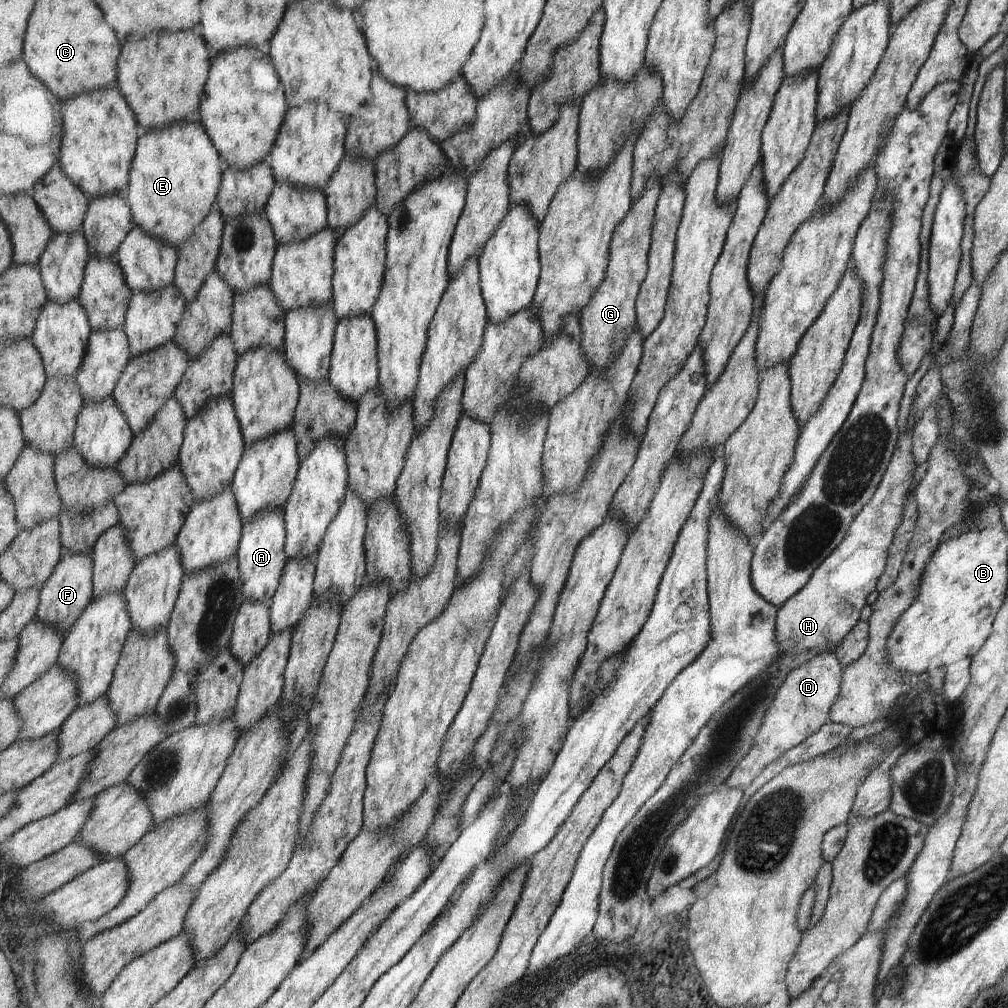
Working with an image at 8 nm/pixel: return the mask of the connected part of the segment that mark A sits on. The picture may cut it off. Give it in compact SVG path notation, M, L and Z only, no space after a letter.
M284 506L264 509L255 514L249 523L244 524L242 535L238 547L238 560L244 583L244 596L247 601L271 602L282 584L283 570L289 560L286 554L288 535Z

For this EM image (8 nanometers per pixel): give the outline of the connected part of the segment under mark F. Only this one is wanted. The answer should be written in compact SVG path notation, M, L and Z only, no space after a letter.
M65 549L61 562L55 568L54 576L51 576L41 591L42 600L37 617L41 621L57 625L64 632L64 638L85 608L94 600L94 558L92 556L93 552L90 555Z

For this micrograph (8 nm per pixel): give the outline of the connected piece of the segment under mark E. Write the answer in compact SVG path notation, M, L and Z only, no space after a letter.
M201 119L191 122L173 122L169 126L155 128L151 132L143 130L131 169L128 188L124 193L129 208L133 211L134 223L149 236L179 250L189 238L193 238L195 230L205 222L205 218L218 204L225 167L224 158L211 142L211 137L207 134Z

